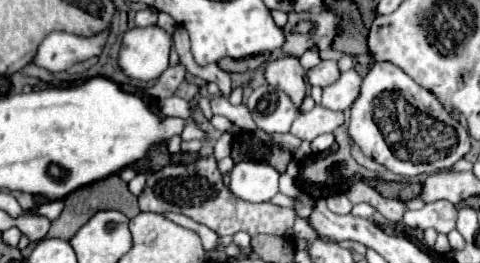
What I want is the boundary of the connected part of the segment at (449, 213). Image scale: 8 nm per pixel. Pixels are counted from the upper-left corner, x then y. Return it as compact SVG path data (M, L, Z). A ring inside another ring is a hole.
M448 200L430 202L422 210L406 210L404 224L410 230L434 228L436 232L448 234L450 230L454 230L454 224L456 224L456 208Z

